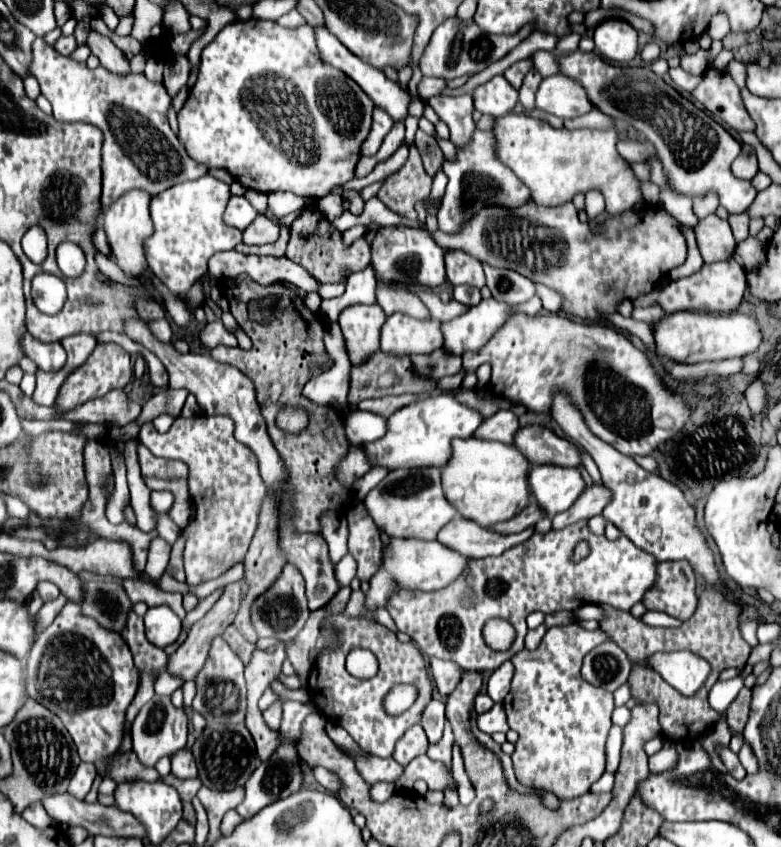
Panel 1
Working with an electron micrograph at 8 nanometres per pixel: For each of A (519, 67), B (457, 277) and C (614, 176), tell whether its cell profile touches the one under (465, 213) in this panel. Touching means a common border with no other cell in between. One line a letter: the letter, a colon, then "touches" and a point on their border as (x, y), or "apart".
A: apart
B: apart
C: touches (508, 167)

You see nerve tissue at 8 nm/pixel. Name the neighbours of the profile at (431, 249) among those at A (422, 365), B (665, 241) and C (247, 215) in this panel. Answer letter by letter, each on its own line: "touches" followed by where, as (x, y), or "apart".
A: apart
B: touches (434, 240)
C: apart

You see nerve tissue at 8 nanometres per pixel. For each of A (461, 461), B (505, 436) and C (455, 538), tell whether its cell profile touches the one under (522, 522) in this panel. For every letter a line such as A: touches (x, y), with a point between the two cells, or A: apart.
A: touches (511, 517)
B: apart
C: touches (508, 533)

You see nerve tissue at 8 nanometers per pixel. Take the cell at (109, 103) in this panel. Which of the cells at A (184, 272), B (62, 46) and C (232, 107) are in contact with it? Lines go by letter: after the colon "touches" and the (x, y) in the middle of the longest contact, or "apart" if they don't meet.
A: touches (179, 183)
B: touches (60, 53)
C: touches (188, 153)

